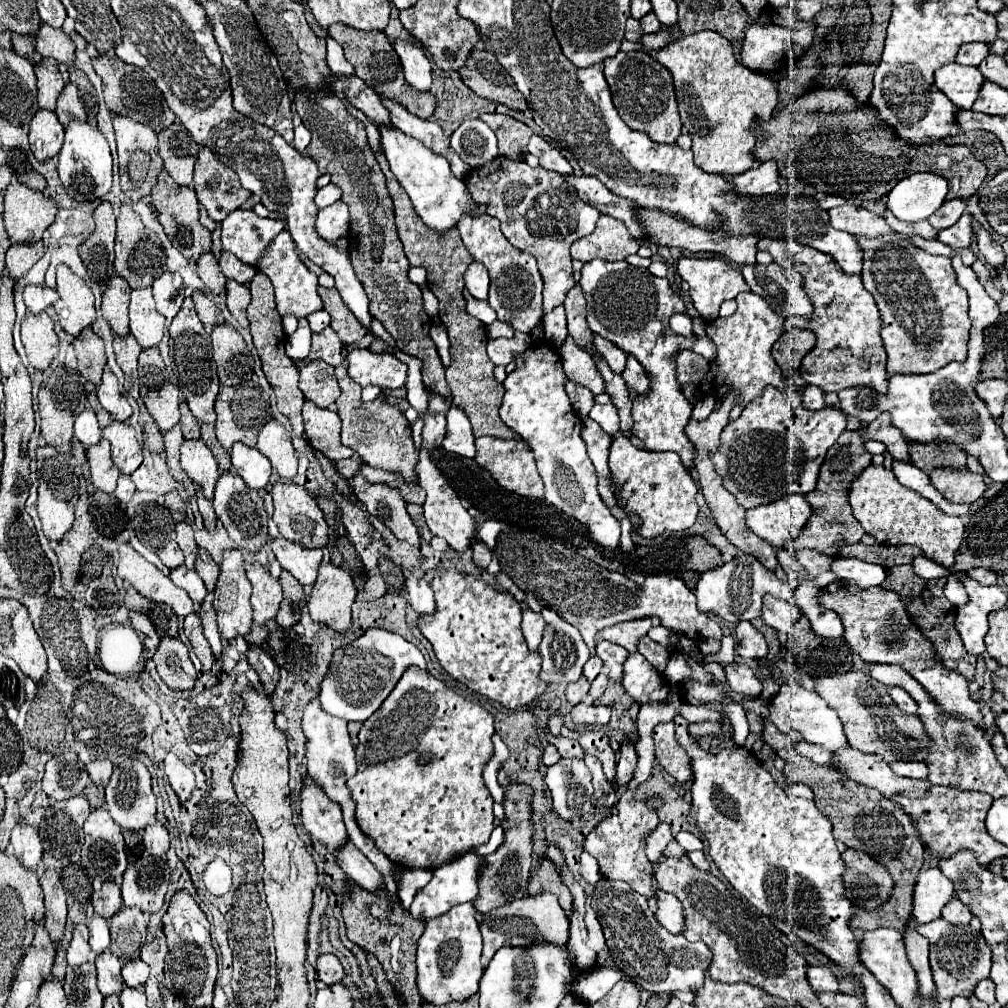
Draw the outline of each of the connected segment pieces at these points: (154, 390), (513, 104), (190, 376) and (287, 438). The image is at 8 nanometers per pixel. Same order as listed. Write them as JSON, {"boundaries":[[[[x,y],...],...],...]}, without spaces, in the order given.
{"boundaries":[[[[157,347],[143,349],[139,355],[141,397],[157,427],[167,433],[179,423],[179,391],[171,385],[165,363]]],[[[475,49],[467,59],[465,67],[459,69],[459,73],[463,83],[473,89],[479,97],[487,97],[515,111],[527,109],[523,93],[517,91],[509,73],[499,65],[499,61],[491,53]]],[[[185,297],[181,311],[173,317],[169,327],[169,347],[171,347],[171,361],[173,371],[179,381],[179,387],[183,391],[185,403],[189,405],[193,417],[199,423],[215,423],[215,397],[219,393],[219,379],[217,379],[217,365],[211,357],[211,337],[205,331],[203,323],[199,321],[191,297]]],[[[269,421],[261,427],[257,449],[269,457],[283,481],[291,481],[297,475],[297,455],[291,445],[291,435],[277,421]]]]}

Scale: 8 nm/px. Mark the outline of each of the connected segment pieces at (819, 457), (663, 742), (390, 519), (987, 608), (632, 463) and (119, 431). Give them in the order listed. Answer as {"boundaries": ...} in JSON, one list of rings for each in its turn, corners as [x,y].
{"boundaries":[[[[765,387],[763,395],[753,399],[745,405],[741,417],[737,421],[731,421],[723,433],[721,433],[721,445],[715,453],[711,453],[711,461],[715,465],[715,471],[721,475],[723,487],[735,495],[739,505],[745,509],[759,507],[771,501],[777,501],[779,497],[799,493],[805,495],[815,489],[819,467],[825,459],[827,449],[839,439],[839,435],[845,431],[845,413],[837,407],[825,407],[821,411],[809,411],[801,403],[801,395],[793,391],[781,391],[775,387]]],[[[659,723],[653,729],[653,741],[655,741],[655,757],[663,765],[663,769],[675,777],[679,783],[691,779],[691,767],[687,753],[677,745],[675,741],[675,723]]],[[[355,475],[353,479],[353,491],[357,499],[367,507],[371,515],[375,515],[379,521],[383,521],[397,539],[409,543],[411,547],[419,547],[419,533],[415,523],[411,521],[405,501],[399,495],[399,491],[383,485],[383,483],[365,483],[361,475]]],[[[965,579],[969,603],[961,607],[961,615],[955,617],[955,629],[967,649],[967,653],[981,655],[985,651],[983,637],[987,635],[987,615],[995,609],[1007,607],[1007,593],[999,585],[983,587],[975,579]]],[[[615,437],[609,455],[609,469],[625,509],[641,521],[637,527],[641,537],[653,539],[663,533],[681,533],[695,523],[699,513],[699,505],[695,501],[697,481],[685,471],[677,453],[653,453],[637,449],[627,439]]],[[[113,421],[103,429],[103,437],[111,443],[111,459],[123,475],[131,475],[143,461],[143,451],[137,443],[135,431],[127,423]]]]}

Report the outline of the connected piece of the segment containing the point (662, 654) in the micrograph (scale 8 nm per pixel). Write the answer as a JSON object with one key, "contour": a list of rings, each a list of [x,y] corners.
{"contour":[[[643,637],[639,641],[639,653],[663,675],[665,673],[665,667],[667,667],[667,661],[669,661],[669,651],[665,645],[661,643],[655,643],[651,641],[649,637]]]}

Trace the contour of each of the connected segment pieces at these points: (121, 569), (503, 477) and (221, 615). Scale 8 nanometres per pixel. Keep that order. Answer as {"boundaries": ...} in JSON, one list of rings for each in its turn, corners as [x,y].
{"boundaries":[[[[131,545],[119,547],[117,575],[133,585],[143,597],[169,605],[179,617],[187,617],[195,609],[189,595],[179,589],[167,575],[163,575],[161,569],[145,561]]],[[[482,436],[475,439],[475,447],[477,463],[481,467],[487,467],[503,489],[515,491],[517,495],[525,497],[543,497],[543,481],[537,473],[533,453],[525,441],[505,441],[505,439]]],[[[239,549],[233,551],[225,551],[225,559],[219,565],[221,573],[217,579],[217,587],[215,587],[215,601],[213,607],[217,611],[217,623],[219,623],[219,633],[223,639],[233,641],[235,637],[245,637],[247,633],[251,633],[251,625],[253,625],[253,613],[251,613],[251,581],[245,575],[243,569],[243,555]]]]}

